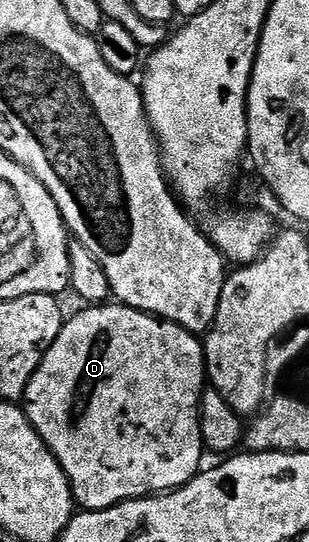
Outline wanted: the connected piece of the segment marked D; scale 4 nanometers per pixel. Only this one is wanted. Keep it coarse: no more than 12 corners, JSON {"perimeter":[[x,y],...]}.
{"perimeter":[[67,320],[22,406],[85,511],[202,470],[204,344]]}

